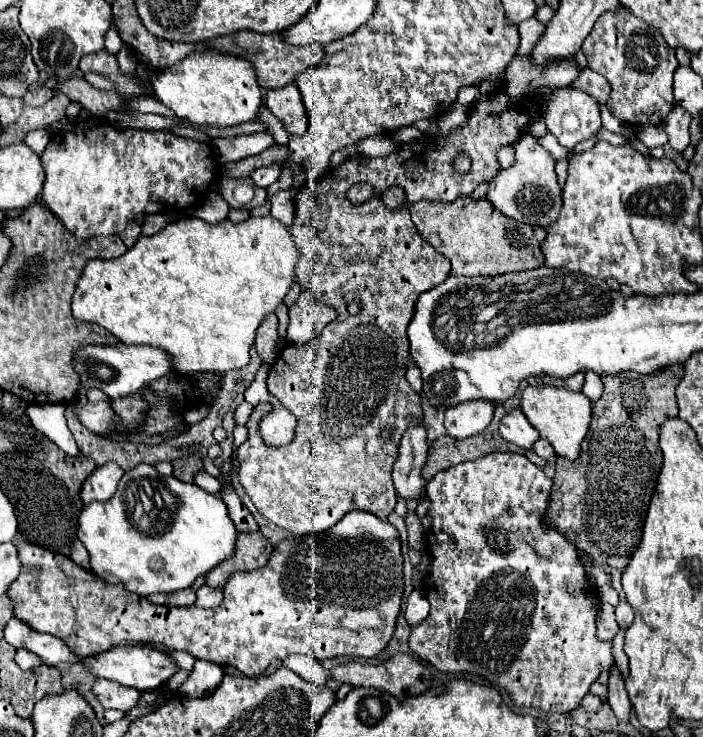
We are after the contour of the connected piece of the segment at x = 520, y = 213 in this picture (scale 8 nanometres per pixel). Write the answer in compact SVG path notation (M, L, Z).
M524 134L512 146L516 150L516 162L510 168L498 170L498 174L490 180L490 190L486 198L500 212L514 220L546 228L560 214L560 184L554 172L554 158L530 134Z

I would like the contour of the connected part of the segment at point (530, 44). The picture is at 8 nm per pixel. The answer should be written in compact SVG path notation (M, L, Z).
M530 18L530 20L520 22L518 28L520 28L520 32L518 32L520 34L520 44L518 44L516 56L528 54L532 50L536 44L536 40L538 40L538 36L542 34L544 24L538 22L536 18Z

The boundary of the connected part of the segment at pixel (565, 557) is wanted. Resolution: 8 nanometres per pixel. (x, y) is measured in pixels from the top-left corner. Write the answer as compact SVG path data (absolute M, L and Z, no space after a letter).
M492 452L478 460L462 462L458 466L438 472L428 482L426 486L426 494L430 500L428 516L432 518L432 526L428 532L428 554L432 558L432 568L430 568L430 574L424 578L422 592L430 602L430 614L422 624L412 628L408 646L414 654L418 654L422 660L436 666L440 672L474 672L486 678L492 686L508 692L512 702L520 708L542 708L546 712L566 714L578 708L578 704L582 702L582 696L588 692L590 684L600 676L600 672L610 670L614 656L612 656L612 644L596 638L594 618L598 612L598 594L596 594L596 586L588 580L584 568L578 562L576 546L556 528L546 524L546 508L550 500L550 490L552 490L552 480L544 474L544 470L534 466L526 456L514 454L514 452Z

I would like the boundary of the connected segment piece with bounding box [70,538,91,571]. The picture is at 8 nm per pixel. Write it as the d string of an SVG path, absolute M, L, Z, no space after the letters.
M75 538L71 544L70 558L79 566L91 571L89 554L84 548L83 544L77 538Z

